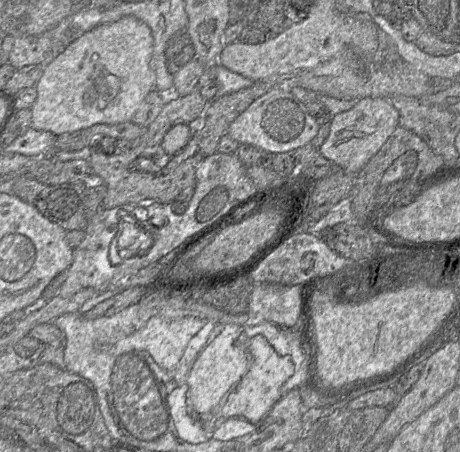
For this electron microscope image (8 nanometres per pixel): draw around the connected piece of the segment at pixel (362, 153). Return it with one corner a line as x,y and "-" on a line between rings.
380,97
361,98
357,100
351,109
333,116
330,122
330,133
319,148
320,154
331,161
337,170
342,170
350,175
356,175
381,149
398,126
399,112
389,99

